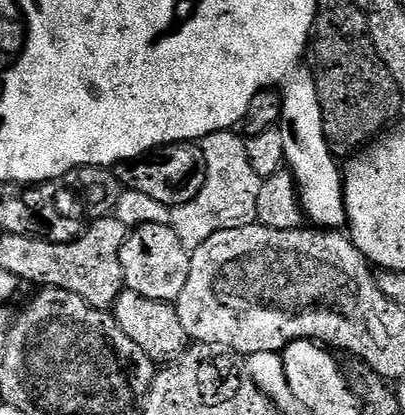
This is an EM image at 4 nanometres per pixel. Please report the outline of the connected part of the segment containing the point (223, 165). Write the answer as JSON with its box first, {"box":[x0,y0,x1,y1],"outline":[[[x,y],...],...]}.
{"box":[169,130,263,252],"outline":[[[234,130],[218,131],[201,140],[201,146],[205,157],[205,183],[201,185],[201,193],[197,193],[197,197],[193,197],[193,201],[171,208],[169,224],[177,233],[177,237],[181,237],[181,245],[185,245],[190,252],[205,245],[205,241],[209,241],[209,237],[213,237],[213,233],[221,233],[225,229],[241,229],[256,222],[257,193],[261,193],[263,184],[263,180],[257,177],[257,173],[253,173],[253,165],[249,165],[247,141],[242,134],[236,133]]]}

